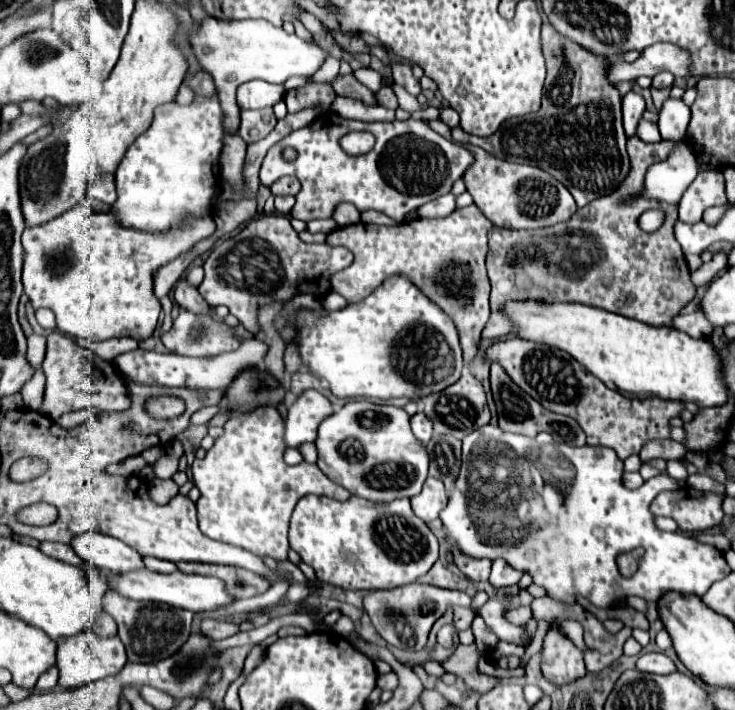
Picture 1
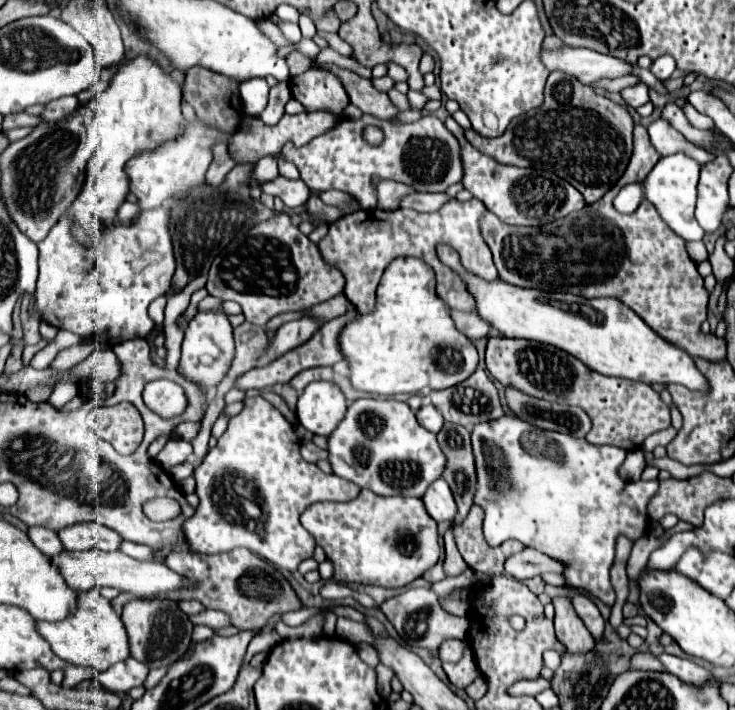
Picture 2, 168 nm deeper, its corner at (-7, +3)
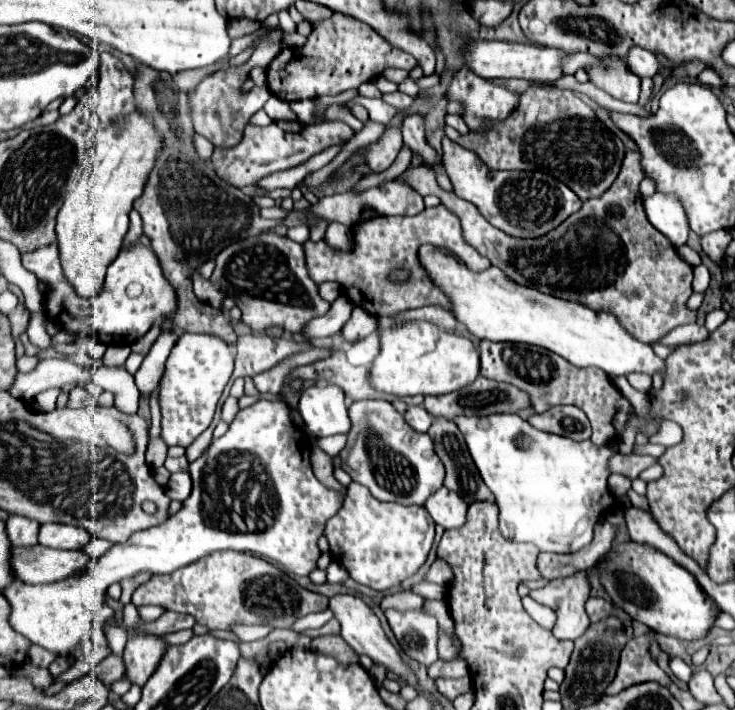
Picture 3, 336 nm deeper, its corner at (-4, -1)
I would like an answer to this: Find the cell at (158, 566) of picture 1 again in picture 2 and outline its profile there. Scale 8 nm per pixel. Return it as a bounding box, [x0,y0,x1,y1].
[122,542,154,562]

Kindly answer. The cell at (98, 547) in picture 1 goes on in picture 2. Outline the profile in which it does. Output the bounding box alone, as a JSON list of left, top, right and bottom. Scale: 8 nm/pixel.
[58,522,122,552]

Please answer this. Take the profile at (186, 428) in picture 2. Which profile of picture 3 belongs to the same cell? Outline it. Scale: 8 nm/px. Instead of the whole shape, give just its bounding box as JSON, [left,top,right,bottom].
[159,334,235,446]

